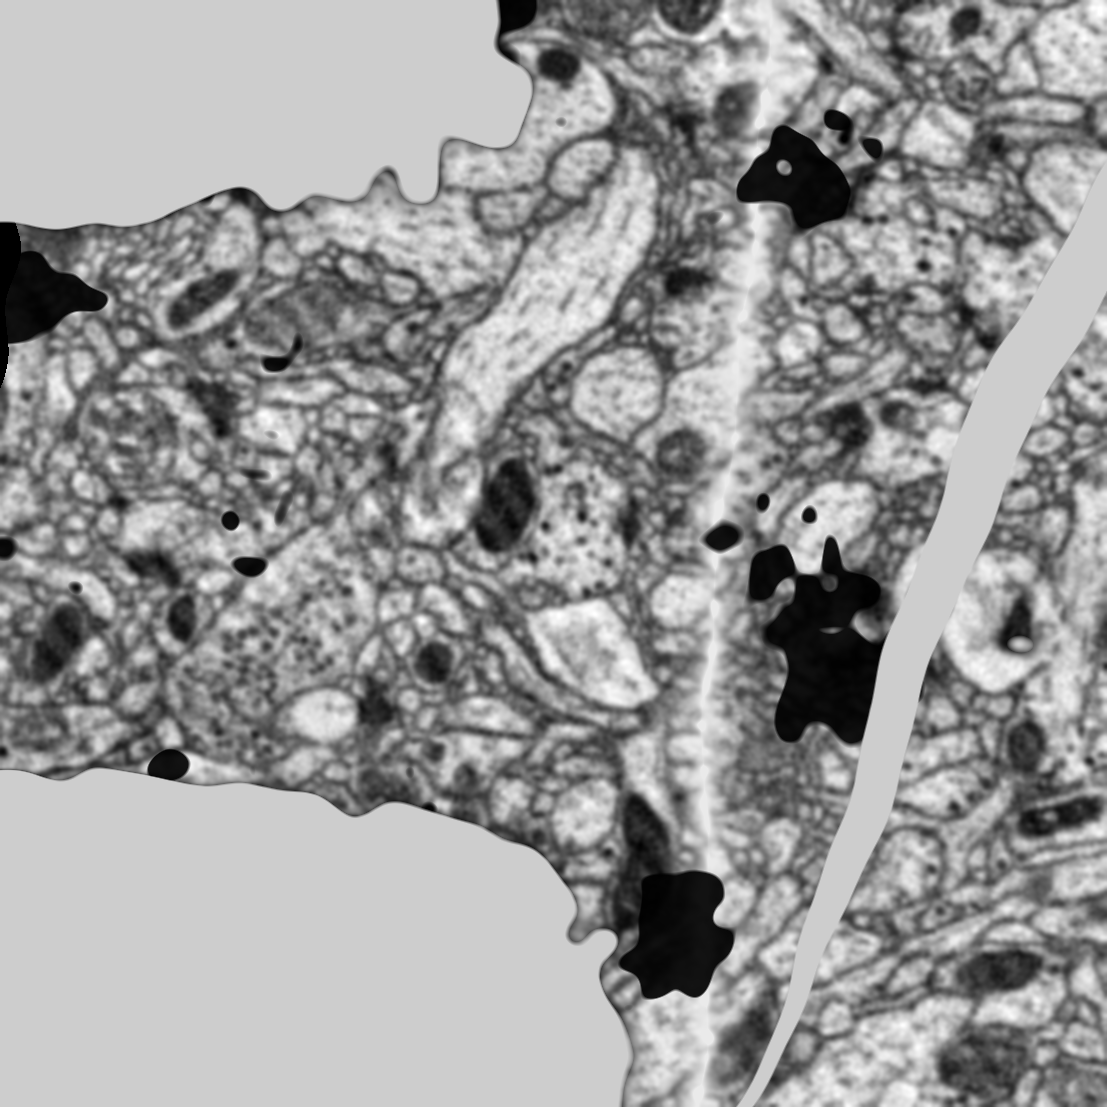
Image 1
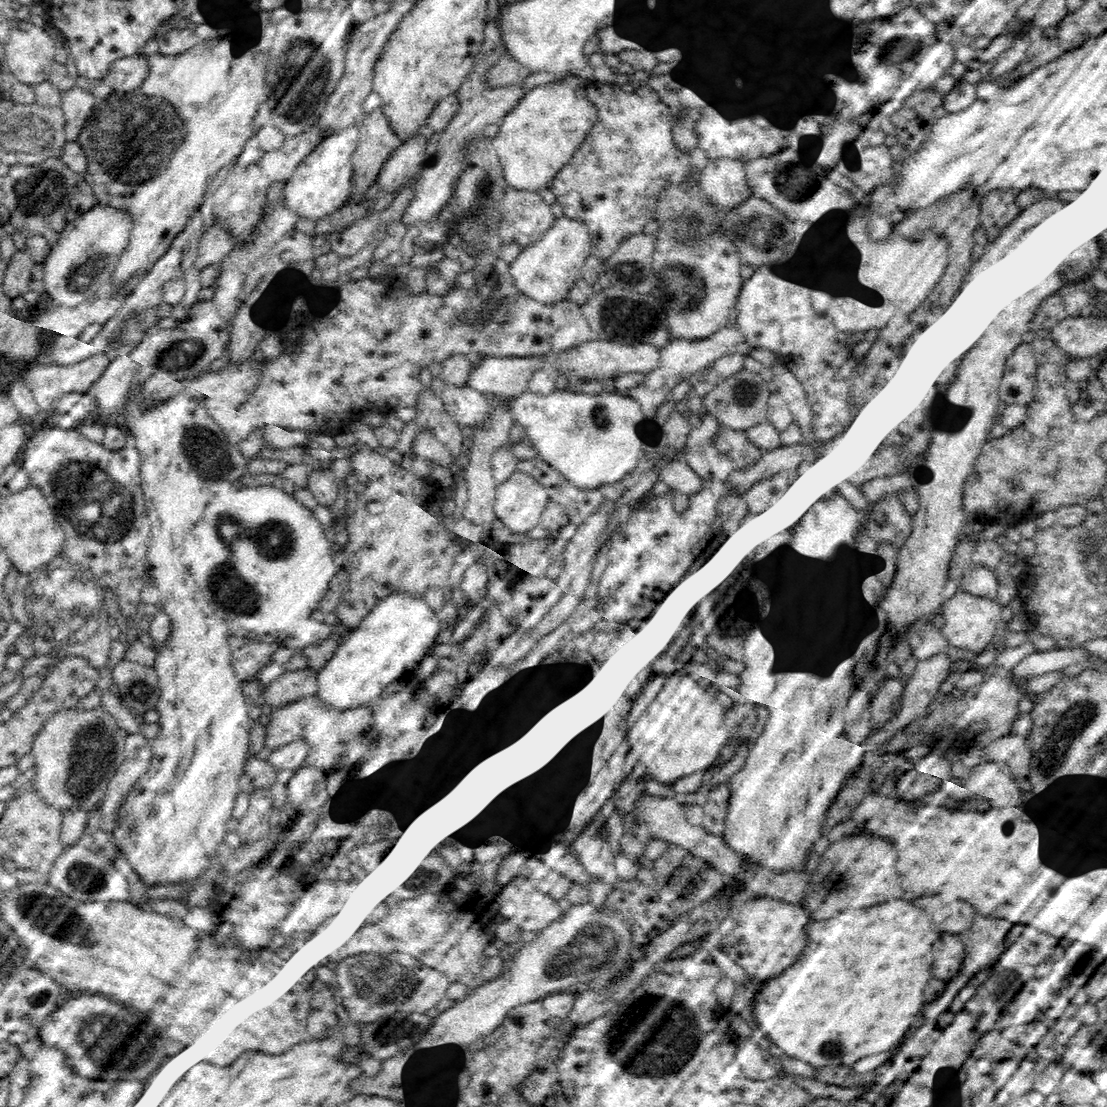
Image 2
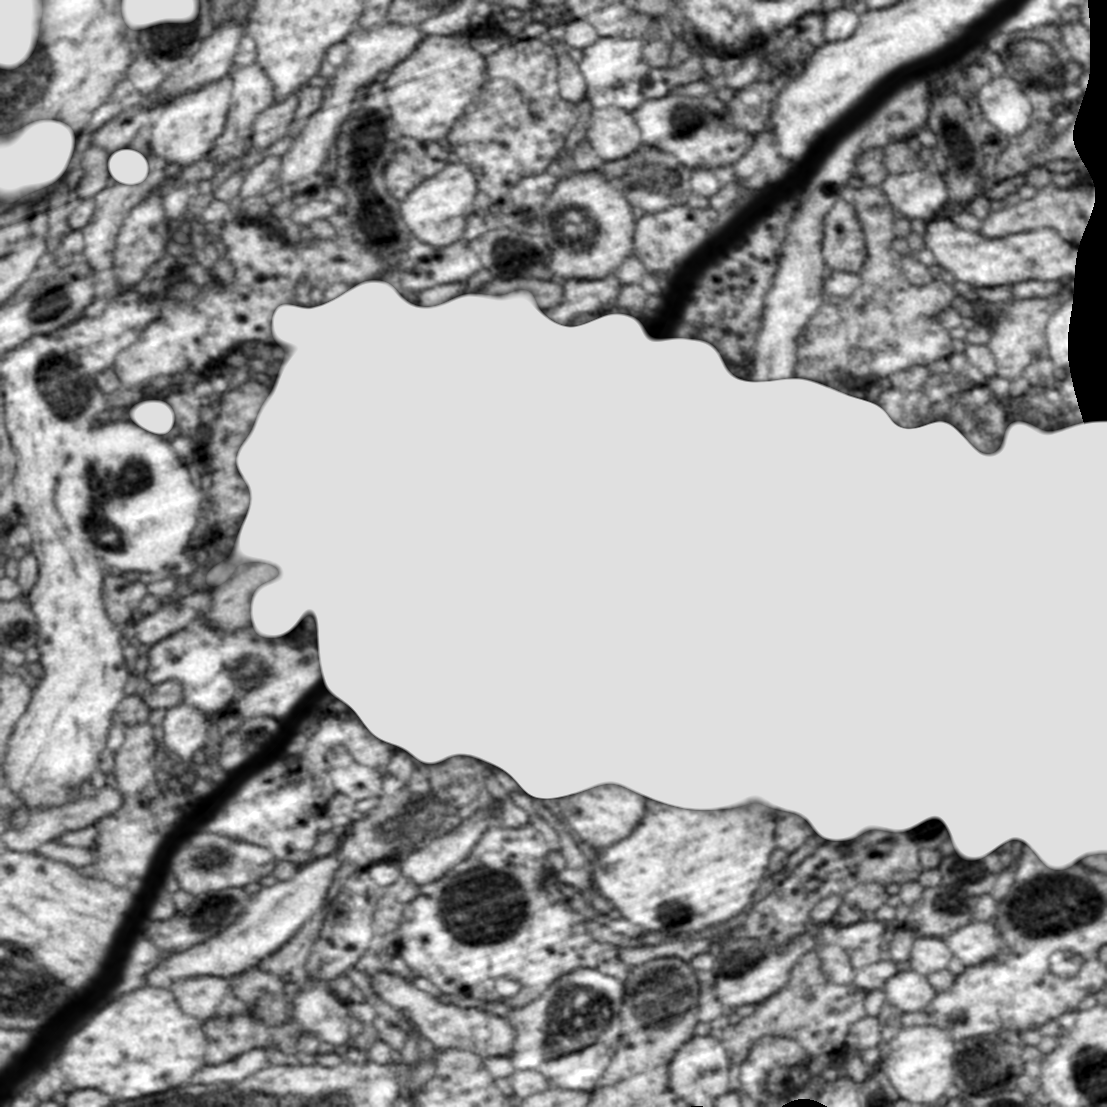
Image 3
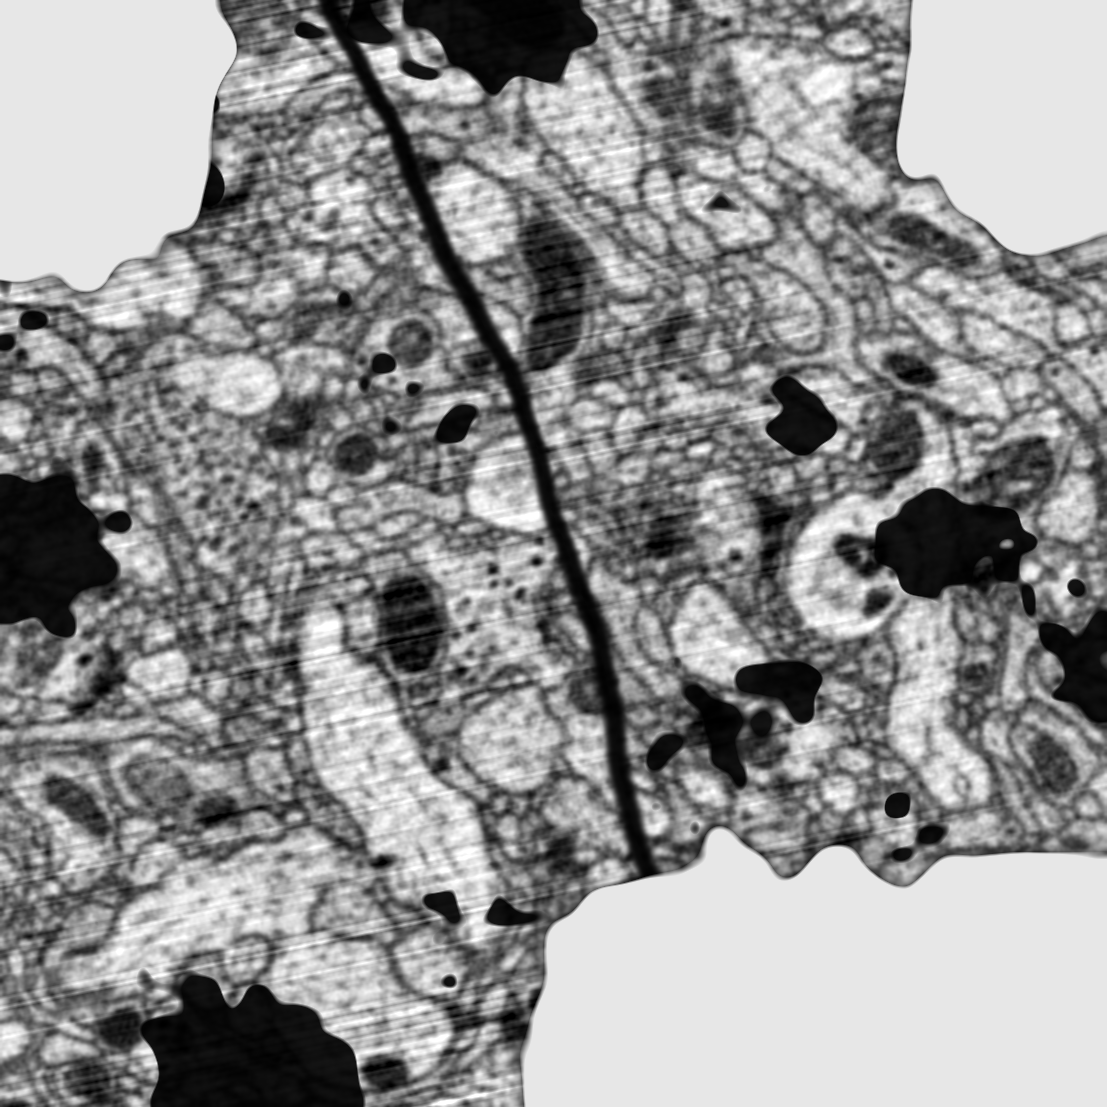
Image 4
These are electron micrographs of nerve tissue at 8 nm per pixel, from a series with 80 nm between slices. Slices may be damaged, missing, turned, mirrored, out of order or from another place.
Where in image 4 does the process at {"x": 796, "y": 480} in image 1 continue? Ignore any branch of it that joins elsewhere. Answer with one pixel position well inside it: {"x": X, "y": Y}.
{"x": 649, "y": 630}

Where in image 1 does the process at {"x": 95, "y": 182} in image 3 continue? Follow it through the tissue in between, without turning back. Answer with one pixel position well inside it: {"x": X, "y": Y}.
{"x": 912, "y": 971}

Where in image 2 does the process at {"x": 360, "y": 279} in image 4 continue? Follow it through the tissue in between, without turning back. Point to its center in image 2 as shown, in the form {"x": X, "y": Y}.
{"x": 725, "y": 180}

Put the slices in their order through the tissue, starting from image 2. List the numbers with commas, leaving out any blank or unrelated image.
2, 3, 4, 1

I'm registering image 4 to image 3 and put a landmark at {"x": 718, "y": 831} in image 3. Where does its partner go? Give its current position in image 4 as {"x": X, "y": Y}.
{"x": 331, "y": 1001}

